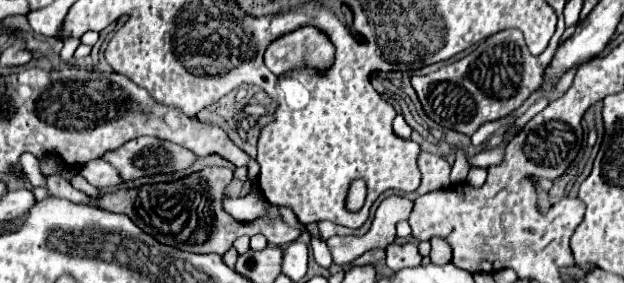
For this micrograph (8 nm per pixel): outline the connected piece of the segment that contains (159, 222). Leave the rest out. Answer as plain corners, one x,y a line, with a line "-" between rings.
206,166
200,172
192,172
190,176
184,176
184,178
172,180
172,182
144,184
144,186
138,186
138,188
118,188
114,192
100,194
98,198
90,198
88,194
76,190
60,174
44,176
50,196
66,198
66,200
72,200
72,202
84,202
84,204
100,206
100,208
104,208
108,212
122,212
136,226
140,226
140,230
148,232
158,242
174,246
178,250
186,250
186,252
196,252
196,254
216,252
216,254
222,256
232,246
232,242
236,238
240,238
242,234
246,234
246,236
264,234
270,244
278,244
278,246
292,244
292,242
296,242
300,238
300,232
296,232
294,228
286,226
282,222
282,217
278,210
279,207
277,206
269,206
266,209
265,218
262,217
258,218
258,220
252,220
252,222
246,222
244,228
238,228
240,222
236,222
222,208
224,188
230,184
232,179
233,170
230,168

